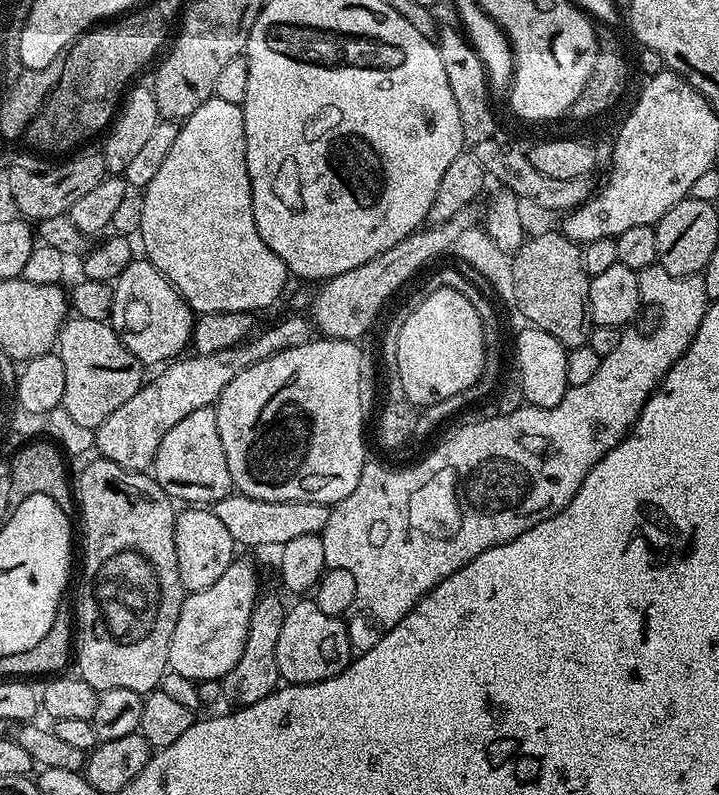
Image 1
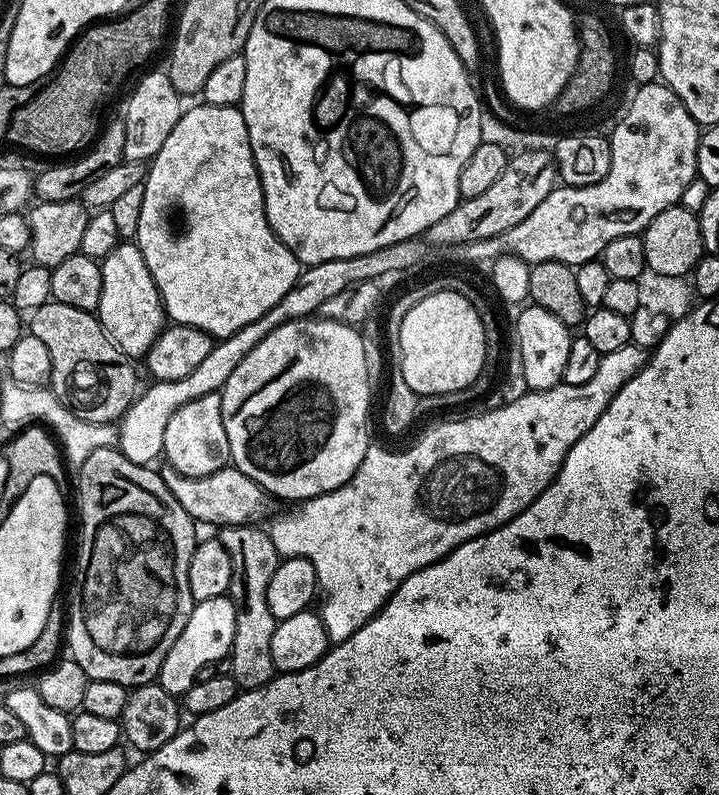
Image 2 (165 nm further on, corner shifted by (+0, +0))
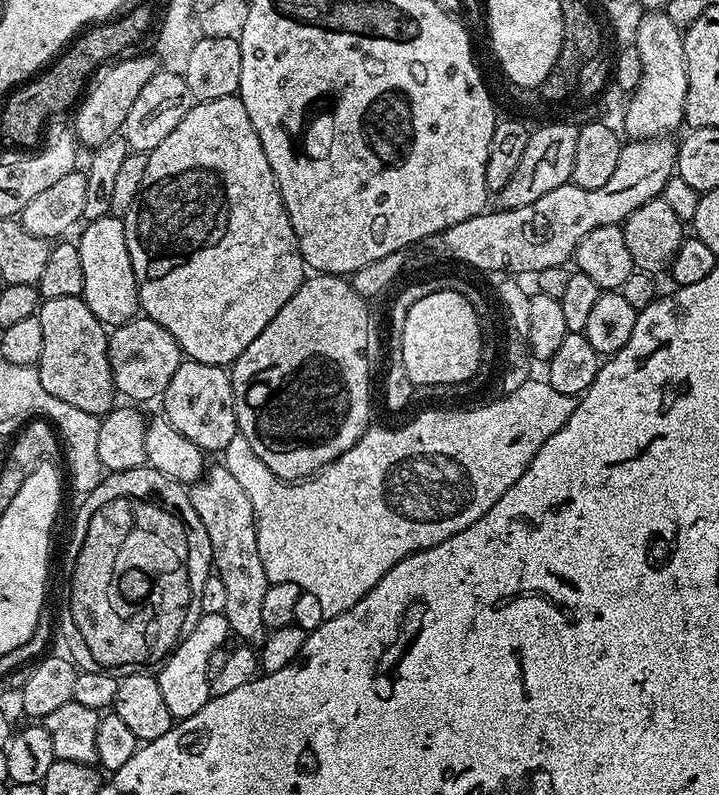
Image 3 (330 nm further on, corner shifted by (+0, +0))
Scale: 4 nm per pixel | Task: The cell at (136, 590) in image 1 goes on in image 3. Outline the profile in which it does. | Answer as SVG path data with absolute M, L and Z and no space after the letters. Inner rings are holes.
M150 467L131 468L121 472L107 473L101 479L100 485L83 497L84 505L76 512L76 521L72 524L72 548L76 551L76 565L72 568L72 585L68 588L68 612L60 616L58 628L64 631L64 640L68 643L67 655L74 661L77 669L86 672L119 673L121 670L140 670L145 666L159 665L168 659L171 652L179 645L202 615L200 611L200 595L202 582L213 571L212 547L206 534L206 526L202 526L202 518L194 514L194 506L190 502L185 485L164 476L158 470Z

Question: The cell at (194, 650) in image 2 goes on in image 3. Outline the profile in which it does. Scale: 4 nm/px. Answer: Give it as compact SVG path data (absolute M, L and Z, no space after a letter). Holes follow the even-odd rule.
M222 612L203 614L200 621L180 640L180 645L159 665L156 681L162 686L162 698L169 708L173 721L190 718L190 714L198 714L202 706L210 699L210 673L214 668L212 655L230 640L228 623Z

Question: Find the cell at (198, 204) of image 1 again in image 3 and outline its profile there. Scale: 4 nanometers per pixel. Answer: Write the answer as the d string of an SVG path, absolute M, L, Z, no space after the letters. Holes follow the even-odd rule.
M239 95L193 103L186 118L182 118L182 122L178 122L178 126L170 130L168 137L163 142L158 142L153 152L148 153L142 190L138 190L138 198L134 198L123 221L126 250L130 250L130 262L134 266L134 278L143 315L158 322L158 326L170 330L181 353L189 360L231 366L240 357L242 350L246 350L246 346L250 346L250 342L254 342L254 338L258 338L258 334L262 334L262 330L270 326L274 314L278 314L278 310L282 310L282 306L290 302L292 295L300 289L300 285L306 279L306 265L300 253L298 238L294 234L294 226L290 226L290 218L282 202L274 170L270 170L266 150L262 150L262 142L250 122L250 114L246 114L246 106L242 106Z

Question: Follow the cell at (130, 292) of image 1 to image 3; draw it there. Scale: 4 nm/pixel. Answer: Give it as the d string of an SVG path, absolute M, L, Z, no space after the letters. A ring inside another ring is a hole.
M109 214L97 220L87 221L83 225L84 233L78 239L80 257L82 258L82 274L84 275L84 295L82 299L86 306L105 326L125 324L127 320L135 320L141 311L140 295L134 278L134 266L130 262L130 250L126 250L126 234L124 233L124 221L119 215Z

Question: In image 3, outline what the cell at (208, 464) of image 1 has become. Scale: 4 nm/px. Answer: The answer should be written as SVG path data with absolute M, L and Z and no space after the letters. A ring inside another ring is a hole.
M181 359L178 370L174 370L174 378L170 378L170 386L166 386L162 403L163 419L168 420L182 438L190 438L190 442L205 454L223 453L224 448L230 446L230 438L238 434L232 377L227 367Z

